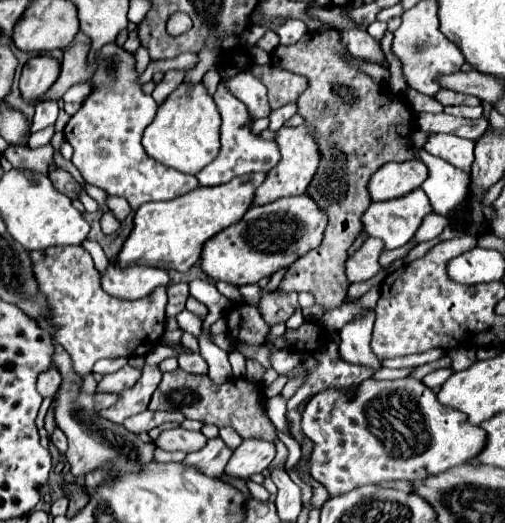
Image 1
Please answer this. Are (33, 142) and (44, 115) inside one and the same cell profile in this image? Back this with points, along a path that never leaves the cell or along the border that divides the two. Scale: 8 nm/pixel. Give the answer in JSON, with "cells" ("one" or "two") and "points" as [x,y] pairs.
{"cells":"two","points":[[32,133],[34,134],[40,130],[43,130],[47,127],[54,125]]}

